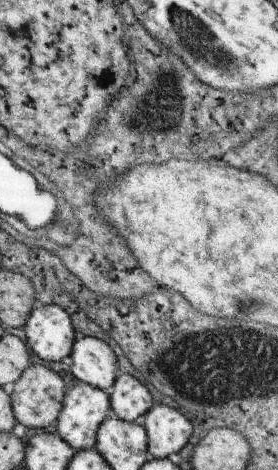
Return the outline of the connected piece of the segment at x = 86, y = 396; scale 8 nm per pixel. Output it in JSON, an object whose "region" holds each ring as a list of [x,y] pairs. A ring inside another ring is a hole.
{"region":[[[78,381],[73,386],[70,386],[66,392],[62,409],[55,423],[57,424],[57,433],[76,452],[95,448],[99,427],[107,418],[107,410],[109,410],[110,406],[109,391]]]}

